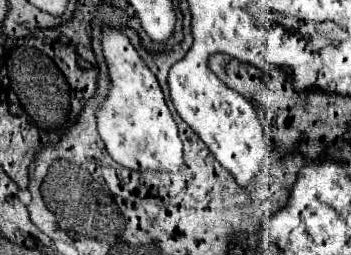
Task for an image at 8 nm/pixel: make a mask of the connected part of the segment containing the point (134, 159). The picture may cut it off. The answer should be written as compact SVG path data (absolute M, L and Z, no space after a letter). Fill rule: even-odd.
M115 29L103 31L103 53L109 63L113 83L107 103L97 113L97 127L109 155L131 171L157 169L163 173L181 173L185 165L183 143L155 75L139 59L131 41Z

